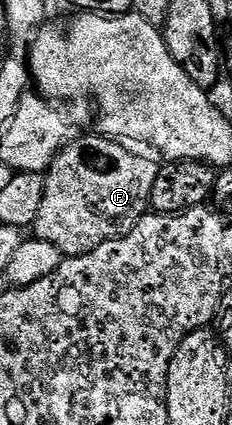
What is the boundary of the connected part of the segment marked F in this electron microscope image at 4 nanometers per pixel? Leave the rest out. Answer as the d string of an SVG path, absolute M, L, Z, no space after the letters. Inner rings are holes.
M104 135L81 137L65 146L57 158L52 161L45 173L45 191L39 215L31 227L36 240L55 243L66 257L82 257L84 253L95 251L108 241L126 237L141 218L150 212L151 187L159 168L158 162L148 161L145 157L136 157L120 140L110 139Z

